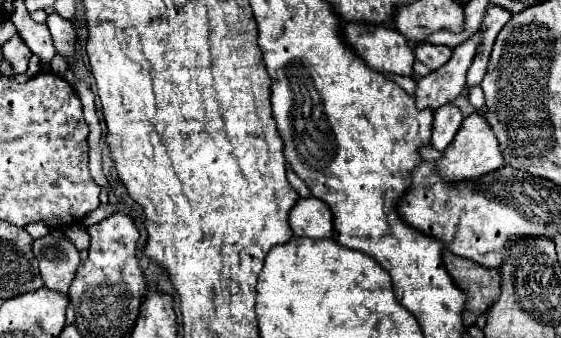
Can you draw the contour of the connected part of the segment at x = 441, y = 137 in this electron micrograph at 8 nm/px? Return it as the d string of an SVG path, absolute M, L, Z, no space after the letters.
M445 104L443 108L435 110L433 114L433 132L431 132L431 144L435 150L445 150L451 140L455 138L459 126L463 122L461 110L453 104Z

